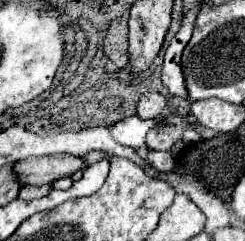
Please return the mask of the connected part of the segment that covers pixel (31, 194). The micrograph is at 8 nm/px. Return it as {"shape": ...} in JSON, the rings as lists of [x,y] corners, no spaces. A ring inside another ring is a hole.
{"shape":[[[46,184],[46,186],[24,186],[24,188],[20,188],[20,192],[18,192],[18,198],[22,198],[22,200],[36,200],[36,198],[42,198],[42,194],[46,194],[46,192],[50,192],[52,190],[52,186],[50,184]]]}

